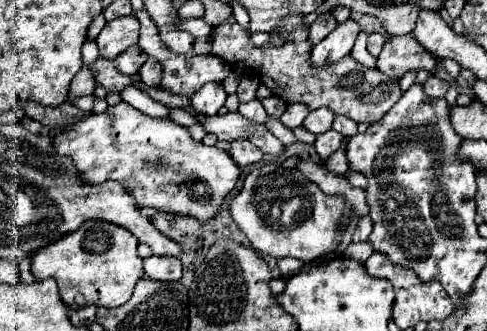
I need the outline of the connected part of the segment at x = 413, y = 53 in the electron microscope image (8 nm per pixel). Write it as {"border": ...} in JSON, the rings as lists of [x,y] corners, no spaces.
{"border":[[[412,35],[392,37],[386,41],[378,57],[378,69],[396,79],[402,79],[402,75],[408,71],[420,69],[434,73],[436,57],[432,53],[426,53],[426,49],[422,49],[422,45],[418,45],[418,41],[414,41]]]}

